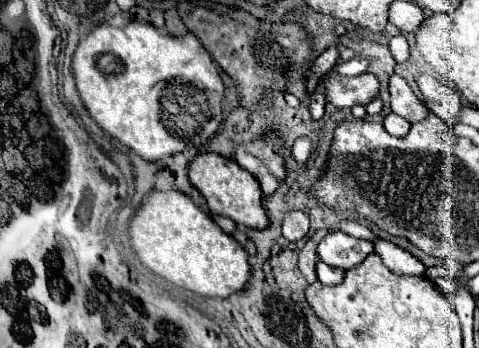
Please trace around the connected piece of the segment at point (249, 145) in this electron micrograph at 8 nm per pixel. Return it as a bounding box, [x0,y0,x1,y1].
[233,131,287,197]

